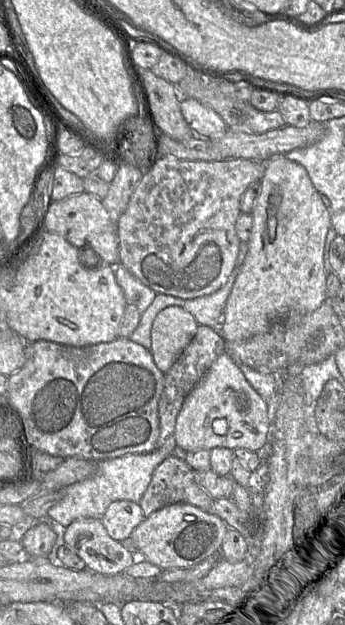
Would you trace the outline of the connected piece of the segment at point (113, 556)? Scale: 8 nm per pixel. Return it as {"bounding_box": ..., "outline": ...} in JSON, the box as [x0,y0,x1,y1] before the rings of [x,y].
{"bounding_box":[65,518,138,575],"outline":[[[84,518],[66,527],[65,544],[81,558],[86,568],[105,575],[125,573],[138,557],[110,537],[102,520]]]}

